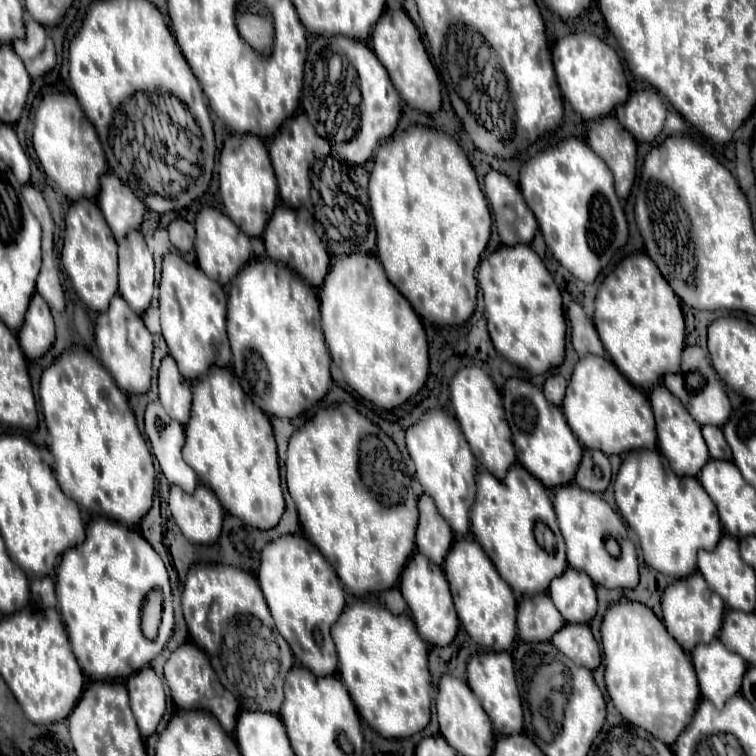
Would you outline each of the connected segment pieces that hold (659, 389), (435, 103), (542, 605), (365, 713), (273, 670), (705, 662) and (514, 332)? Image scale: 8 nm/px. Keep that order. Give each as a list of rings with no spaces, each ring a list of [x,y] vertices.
[[[661,384],[655,386],[651,390],[649,400],[651,400],[653,416],[655,416],[655,422],[657,422],[659,450],[663,452],[663,456],[667,456],[671,470],[677,476],[697,476],[699,468],[703,468],[703,464],[707,464],[707,460],[709,460],[707,444],[701,436],[701,426],[689,416],[689,412],[679,402],[679,398],[675,398],[665,386],[661,386]]]
[[[387,10],[379,24],[375,26],[371,34],[371,48],[375,56],[379,56],[379,62],[387,68],[387,74],[399,92],[399,96],[413,106],[415,110],[421,110],[425,114],[435,114],[441,108],[441,82],[439,76],[429,60],[429,54],[421,42],[421,36],[417,28],[413,26],[411,18],[403,10]]]
[[[549,594],[523,596],[519,604],[517,628],[523,642],[547,642],[559,628],[563,628],[563,616],[551,602]]]
[[[377,598],[357,600],[353,606],[347,606],[345,612],[341,614],[341,618],[333,624],[331,636],[333,636],[333,640],[335,640],[337,654],[339,654],[339,676],[341,676],[343,684],[347,684],[349,696],[351,696],[351,700],[353,700],[359,716],[361,716],[377,734],[381,734],[383,738],[409,738],[409,736],[413,736],[415,732],[421,732],[421,730],[429,724],[429,718],[431,718],[431,674],[429,674],[429,668],[427,668],[427,644],[425,644],[423,638],[417,634],[415,624],[413,624],[413,620],[411,620],[409,616],[405,616],[405,614],[393,616]]]
[[[197,564],[187,574],[185,588],[181,594],[181,606],[191,642],[197,648],[203,648],[207,656],[211,656],[211,666],[215,668],[221,684],[241,702],[241,708],[279,714],[283,702],[283,682],[285,682],[285,674],[293,668],[293,654],[289,644],[281,638],[281,634],[273,624],[273,618],[269,614],[267,602],[263,598],[257,580],[249,572],[235,566]]]
[[[719,638],[699,644],[691,652],[691,660],[697,672],[701,694],[703,698],[711,700],[715,708],[723,708],[731,696],[739,694],[747,664],[739,654],[729,652]]]
[[[527,244],[503,246],[485,258],[479,266],[479,286],[483,288],[489,336],[495,350],[511,364],[529,374],[545,374],[565,360],[565,316],[561,292],[541,262]]]

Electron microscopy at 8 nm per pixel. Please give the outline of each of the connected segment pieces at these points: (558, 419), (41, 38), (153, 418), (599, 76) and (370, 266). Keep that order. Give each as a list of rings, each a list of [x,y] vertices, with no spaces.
[[[521,378],[507,380],[503,388],[503,402],[507,412],[507,422],[513,432],[513,444],[517,452],[517,462],[531,472],[545,488],[559,488],[571,484],[575,478],[575,468],[583,456],[583,446],[571,432],[561,408],[547,402],[543,392]]]
[[[33,18],[27,20],[27,38],[15,40],[15,54],[23,60],[31,78],[45,76],[55,68],[55,46],[47,30]]]
[[[153,402],[145,410],[145,434],[151,442],[159,468],[171,486],[183,488],[183,492],[195,492],[199,480],[189,464],[181,458],[185,444],[185,430],[179,422],[171,420],[161,402]]]
[[[579,34],[557,40],[553,48],[553,64],[563,98],[583,120],[599,120],[609,116],[619,104],[627,102],[629,86],[617,52],[593,34]]]
[[[359,254],[333,258],[317,296],[331,360],[363,400],[369,400],[381,410],[393,410],[423,388],[429,372],[423,324],[411,304],[387,280],[377,258]]]

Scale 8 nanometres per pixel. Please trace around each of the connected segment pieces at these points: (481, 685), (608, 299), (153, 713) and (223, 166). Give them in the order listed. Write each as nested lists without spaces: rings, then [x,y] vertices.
[[[481,652],[471,656],[467,664],[467,684],[473,690],[473,694],[479,698],[483,710],[493,722],[493,728],[497,734],[515,734],[523,728],[523,710],[521,700],[515,684],[515,670],[513,660],[507,652]]]
[[[645,252],[625,258],[617,270],[605,278],[595,298],[593,324],[613,364],[635,388],[649,390],[661,382],[663,374],[679,370],[681,352],[685,348],[681,304]]]
[[[147,666],[127,678],[131,710],[135,714],[141,738],[149,738],[165,714],[165,690],[157,674]]]
[[[227,136],[219,156],[219,192],[227,216],[247,232],[247,236],[263,236],[263,228],[277,204],[277,178],[271,168],[265,144],[257,136]]]

